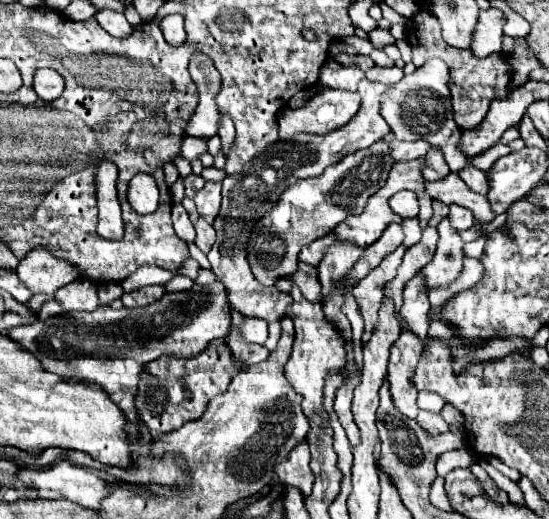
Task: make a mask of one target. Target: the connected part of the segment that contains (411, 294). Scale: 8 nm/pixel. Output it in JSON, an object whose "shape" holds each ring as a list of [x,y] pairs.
{"shape":[[[417,273],[403,291],[403,307],[399,311],[401,321],[405,323],[405,329],[417,335],[421,341],[427,339],[427,329],[429,329],[429,319],[427,313],[431,309],[429,299],[425,295],[425,277]]]}

